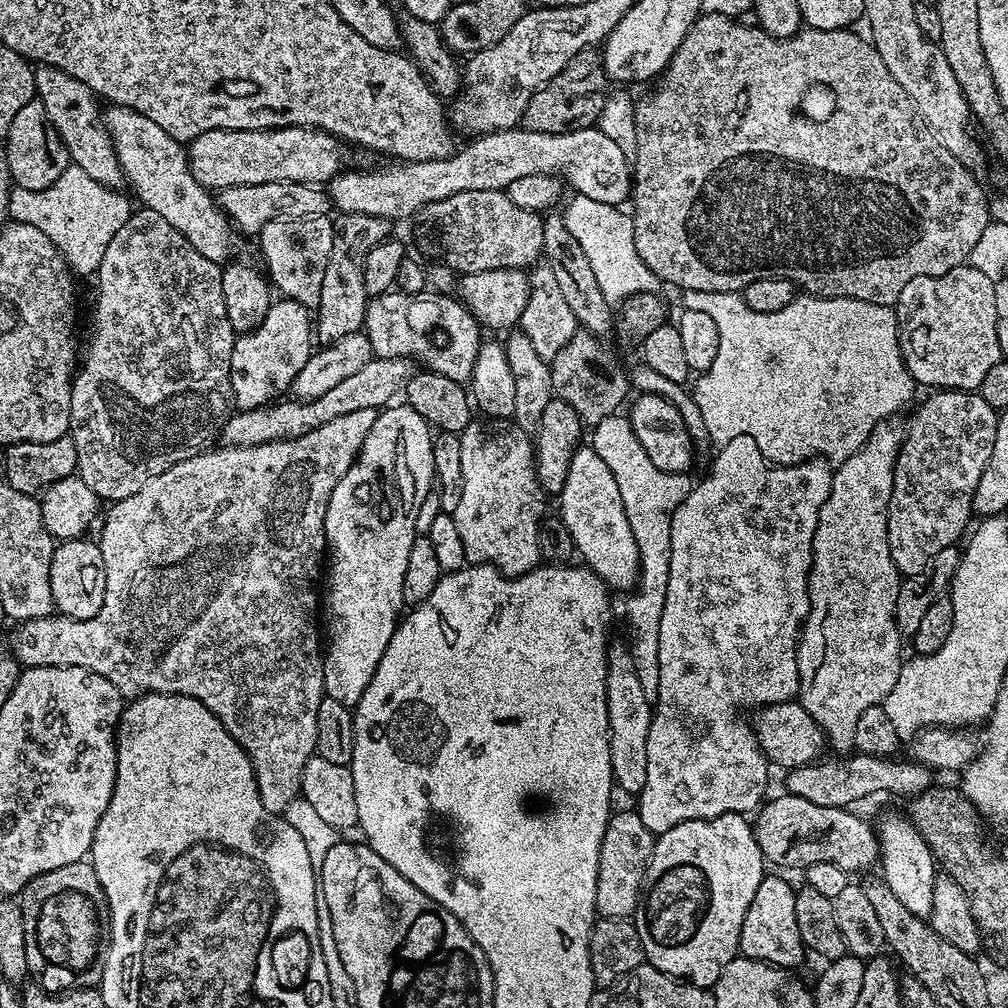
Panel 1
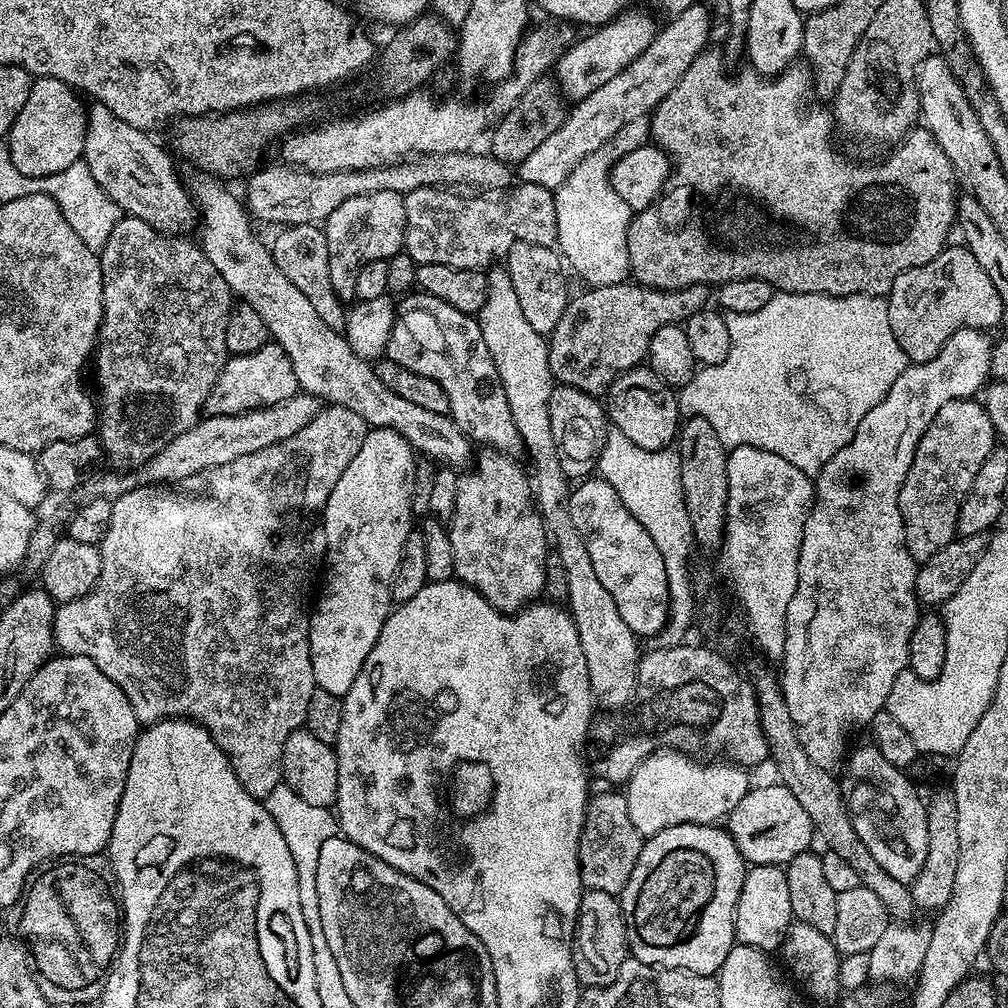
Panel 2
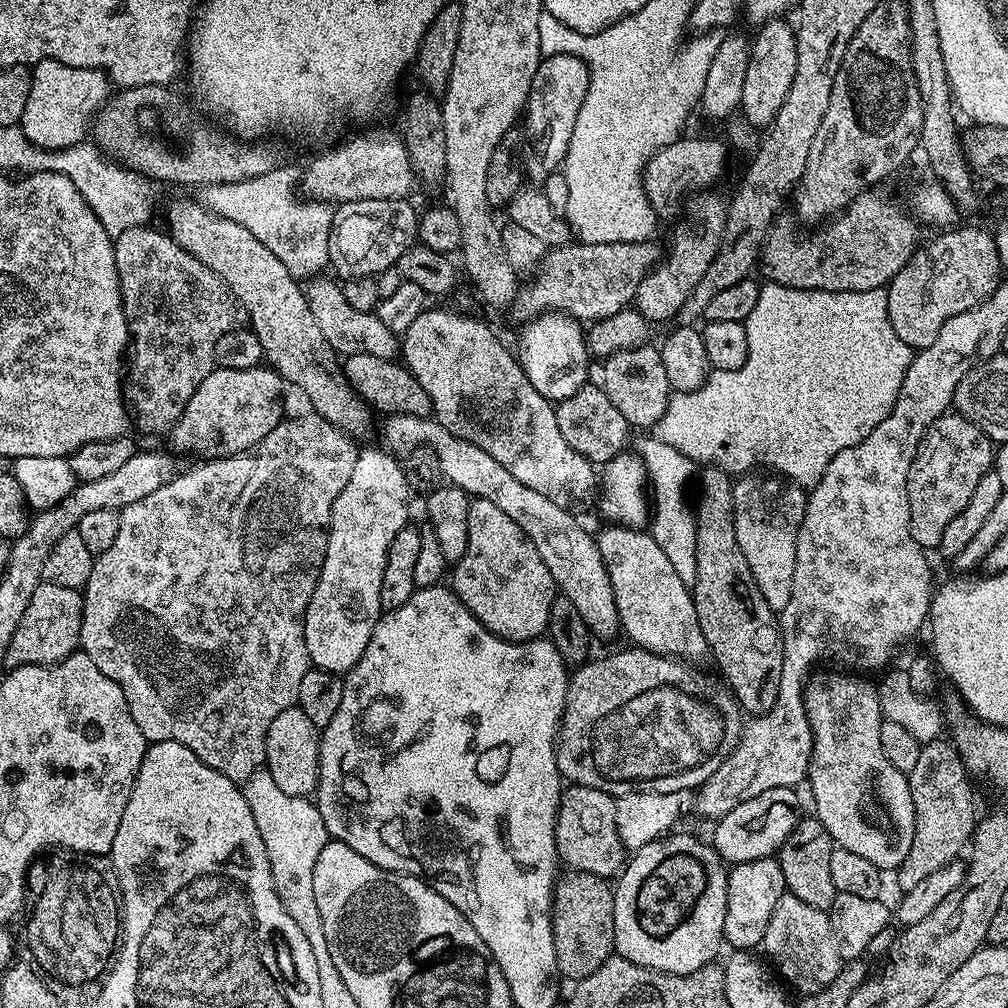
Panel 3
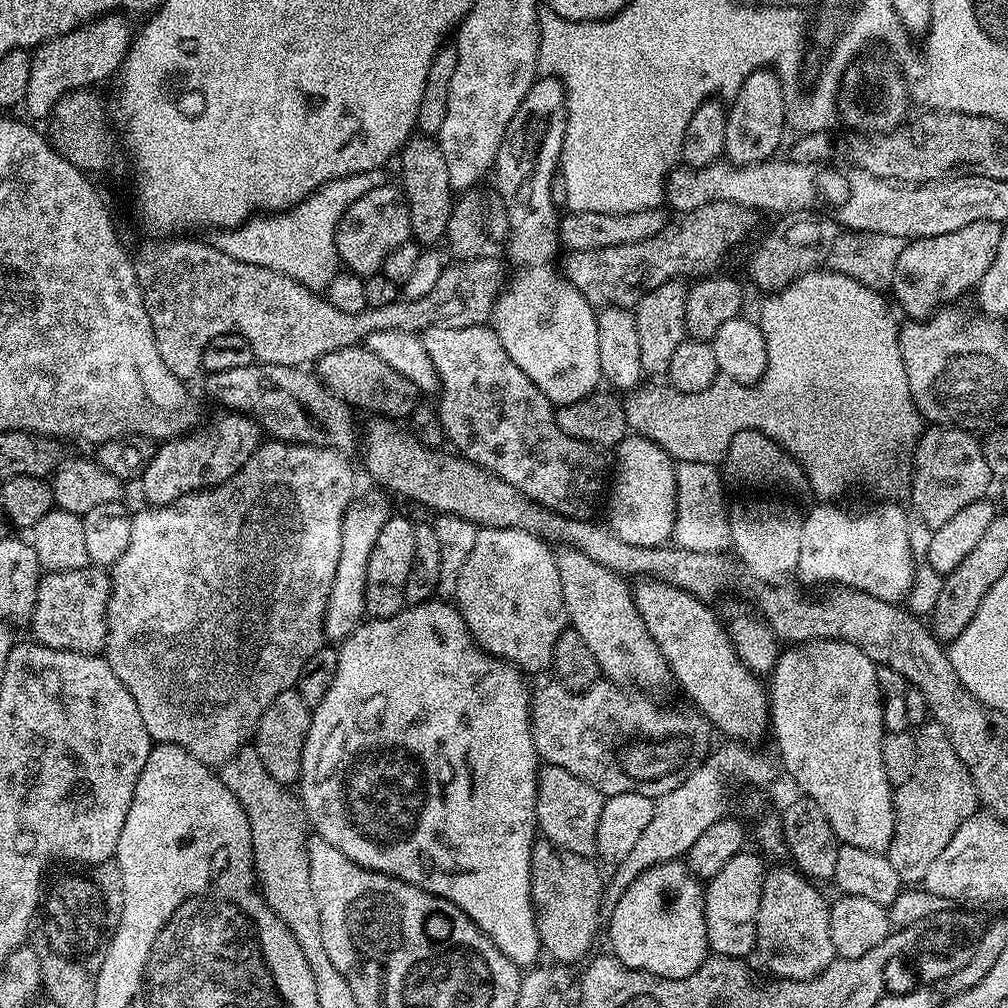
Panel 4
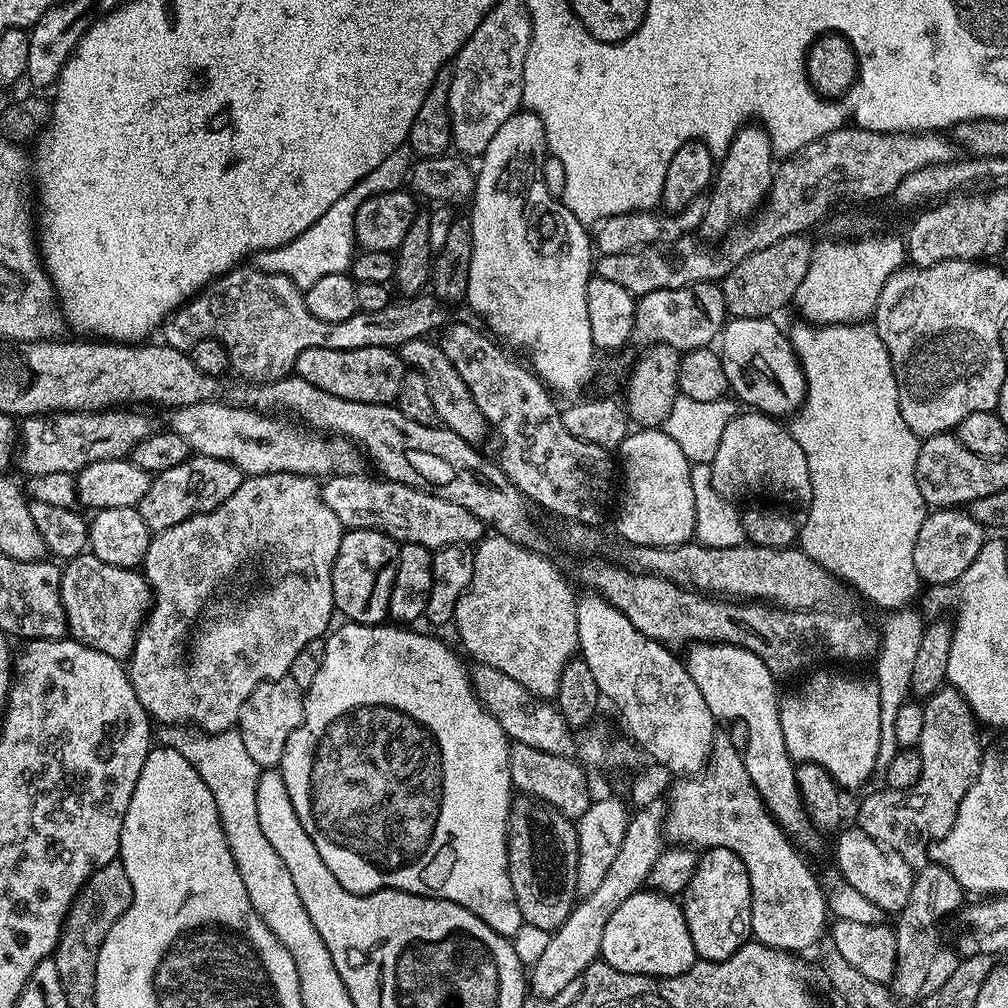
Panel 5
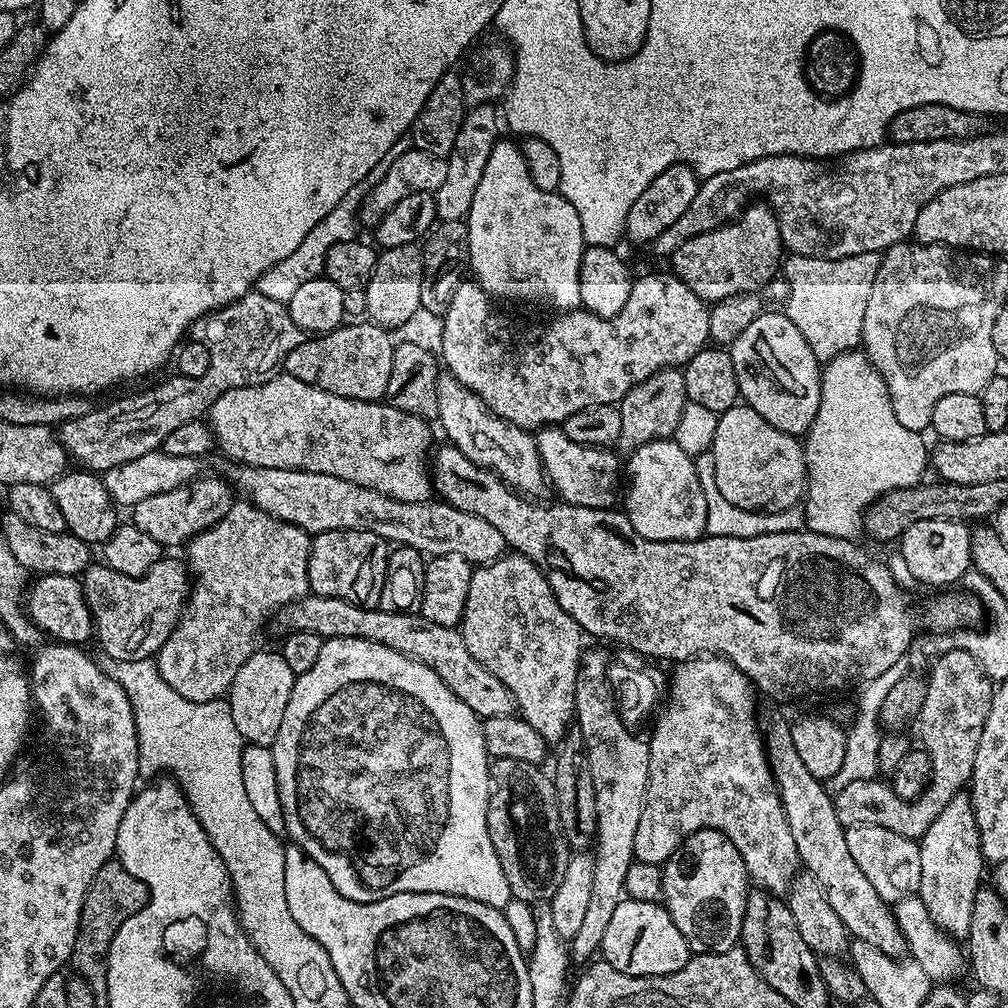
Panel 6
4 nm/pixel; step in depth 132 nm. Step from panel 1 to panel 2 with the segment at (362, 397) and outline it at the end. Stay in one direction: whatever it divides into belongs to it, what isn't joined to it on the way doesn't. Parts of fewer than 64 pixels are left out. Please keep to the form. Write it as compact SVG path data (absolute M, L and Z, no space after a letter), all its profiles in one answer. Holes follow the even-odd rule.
M297 394L269 408L255 408L249 412L239 412L229 416L204 416L197 424L190 426L190 430L178 434L178 438L174 438L174 442L170 442L170 446L155 452L147 462L135 469L134 475L128 470L108 470L105 476L100 476L101 474L93 475L83 485L82 492L85 492L83 495L88 498L93 496L115 498L134 490L138 485L158 484L163 486L173 484L182 478L190 478L190 474L210 470L210 466L226 466L226 462L234 462L234 458L242 458L242 454L254 454L254 450L266 450L266 446L274 446L278 442L298 434L298 430L302 430L302 426L306 426L306 422L310 422L319 414L321 407L321 401L315 396Z

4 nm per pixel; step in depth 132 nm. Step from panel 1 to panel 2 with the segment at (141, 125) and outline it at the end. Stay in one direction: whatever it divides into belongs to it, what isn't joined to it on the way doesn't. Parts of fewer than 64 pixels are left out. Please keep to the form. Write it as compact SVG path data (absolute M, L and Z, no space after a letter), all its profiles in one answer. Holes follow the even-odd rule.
M197 171L195 175L192 181L190 179L187 181L186 187L198 209L198 229L200 228L198 243L204 249L206 258L210 258L214 270L222 274L228 291L233 297L239 298L243 303L254 306L254 310L258 310L262 322L266 322L269 337L278 346L282 346L282 350L286 350L286 358L290 358L290 366L294 366L294 378L298 378L299 391L315 396L325 405L337 404L346 410L354 410L354 414L358 414L358 418L362 418L372 428L394 430L417 453L441 465L461 466L460 464L464 463L467 465L473 455L473 445L464 432L457 428L451 415L434 414L431 410L425 410L424 407L417 406L415 402L401 398L399 394L394 394L394 390L388 389L383 384L382 378L378 378L375 367L369 361L358 358L358 354L350 350L348 340L344 335L337 329L326 326L326 322L318 318L318 313L306 298L306 294L302 294L302 290L298 290L298 286L294 286L294 282L290 282L290 278L286 278L286 274L278 270L272 257L271 247L267 243L263 244L256 237L256 232L252 229L253 221L250 219L250 212L242 203L241 197L239 200L224 185L227 183L219 176L209 176L207 172L201 171Z

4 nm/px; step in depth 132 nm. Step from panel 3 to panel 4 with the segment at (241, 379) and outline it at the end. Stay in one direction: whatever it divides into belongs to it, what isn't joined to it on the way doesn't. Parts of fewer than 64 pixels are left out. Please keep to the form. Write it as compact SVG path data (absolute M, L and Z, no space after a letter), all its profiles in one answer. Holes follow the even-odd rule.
M224 410L219 414L221 416L213 424L205 423L175 440L163 441L157 447L150 466L146 466L146 474L138 481L139 487L144 487L144 496L148 499L145 501L149 505L173 504L191 492L202 492L225 484L231 476L238 474L238 470L242 470L242 466L246 466L262 443L260 425L243 412Z

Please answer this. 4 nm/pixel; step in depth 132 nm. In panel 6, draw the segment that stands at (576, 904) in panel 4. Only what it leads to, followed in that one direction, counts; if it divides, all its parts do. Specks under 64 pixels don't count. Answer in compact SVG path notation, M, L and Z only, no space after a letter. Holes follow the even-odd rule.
M495 758L491 761L488 773L492 779L492 789L490 790L490 798L488 799L488 809L486 810L486 826L490 830L490 842L494 842L494 854L498 854L498 862L502 862L502 874L506 874L506 882L510 886L513 897L517 901L525 900L528 906L535 906L541 902L549 902L554 898L555 891L562 883L562 878L565 877L567 862L570 857L570 849L564 831L560 825L558 818L558 798L556 791L552 785L551 775L539 764L530 764L528 762L518 762L516 758Z

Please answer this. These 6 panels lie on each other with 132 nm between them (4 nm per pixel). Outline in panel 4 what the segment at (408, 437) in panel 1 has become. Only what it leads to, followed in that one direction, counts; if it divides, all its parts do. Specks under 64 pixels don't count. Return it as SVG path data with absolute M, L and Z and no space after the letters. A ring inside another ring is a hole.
M364 496L353 499L342 518L342 554L338 554L338 570L330 590L330 598L324 615L324 635L329 641L339 642L349 636L365 619L364 590L366 588L366 562L378 533L388 520L390 509L380 496Z

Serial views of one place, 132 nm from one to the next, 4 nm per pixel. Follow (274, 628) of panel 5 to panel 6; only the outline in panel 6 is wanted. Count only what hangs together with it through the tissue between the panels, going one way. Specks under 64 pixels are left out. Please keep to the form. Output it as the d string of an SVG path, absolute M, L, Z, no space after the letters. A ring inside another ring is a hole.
M244 498L232 503L226 518L188 541L188 603L170 638L154 657L166 686L178 690L190 702L221 699L234 682L234 674L257 651L256 639L264 623L281 608L309 595L311 549L309 533L266 514Z

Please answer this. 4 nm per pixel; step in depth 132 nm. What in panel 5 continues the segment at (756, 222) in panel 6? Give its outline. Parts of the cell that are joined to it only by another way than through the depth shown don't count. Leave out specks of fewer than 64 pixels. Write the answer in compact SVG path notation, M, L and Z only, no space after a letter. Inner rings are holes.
M749 122L739 128L719 161L710 185L706 214L699 226L701 233L705 232L709 241L715 242L728 235L738 222L749 219L759 209L772 185L774 171L774 153L772 138L767 128L756 122Z

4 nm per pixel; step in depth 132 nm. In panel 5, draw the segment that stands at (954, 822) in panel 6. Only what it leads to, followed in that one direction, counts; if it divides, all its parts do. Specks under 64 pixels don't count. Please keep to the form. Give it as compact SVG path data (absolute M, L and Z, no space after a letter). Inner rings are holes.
M929 862L915 873L910 898L906 906L898 913L896 933L896 974L890 981L894 995L905 1002L919 1002L939 990L954 974L960 965L961 957L957 949L944 941L944 936L936 927L948 915L959 913L965 903L966 893L959 882L942 865Z

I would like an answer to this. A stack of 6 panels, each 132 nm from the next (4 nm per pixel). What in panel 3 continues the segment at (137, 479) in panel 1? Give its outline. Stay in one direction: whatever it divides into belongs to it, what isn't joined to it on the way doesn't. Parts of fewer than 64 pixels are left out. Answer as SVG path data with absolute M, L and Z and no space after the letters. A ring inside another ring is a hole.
M152 226L131 228L115 237L114 262L120 279L120 293L124 299L124 313L130 337L130 355L126 360L124 398L134 417L134 428L146 435L155 432L171 433L186 402L202 386L202 378L217 367L214 346L222 334L237 323L238 305L232 291L198 258L173 242L167 231L155 232Z

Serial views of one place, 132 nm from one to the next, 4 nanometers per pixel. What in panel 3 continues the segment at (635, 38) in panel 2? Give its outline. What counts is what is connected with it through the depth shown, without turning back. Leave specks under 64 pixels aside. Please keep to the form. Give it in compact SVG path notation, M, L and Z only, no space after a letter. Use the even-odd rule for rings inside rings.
M554 54L541 59L530 86L526 111L522 116L522 164L537 182L557 171L564 163L570 146L570 134L574 134L574 122L588 89L588 68L570 54Z

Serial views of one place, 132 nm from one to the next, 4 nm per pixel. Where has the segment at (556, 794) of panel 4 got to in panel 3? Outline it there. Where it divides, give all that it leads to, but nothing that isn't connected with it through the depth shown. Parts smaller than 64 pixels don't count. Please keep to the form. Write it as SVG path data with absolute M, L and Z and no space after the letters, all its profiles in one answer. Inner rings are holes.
M572 784L561 791L556 815L556 855L568 863L571 871L612 878L623 869L626 849L615 822L616 802L617 797L610 793L581 784Z

